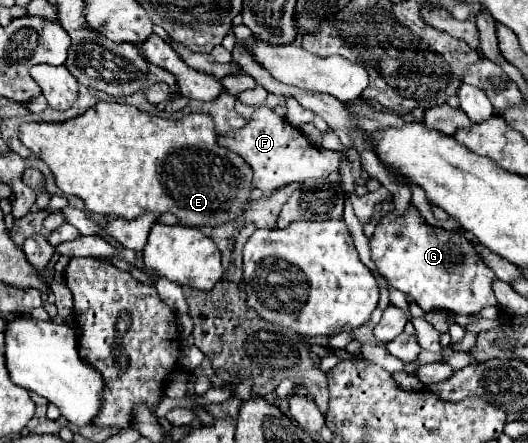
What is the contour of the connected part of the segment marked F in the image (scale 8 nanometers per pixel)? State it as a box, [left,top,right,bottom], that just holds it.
[219,107,339,193]

